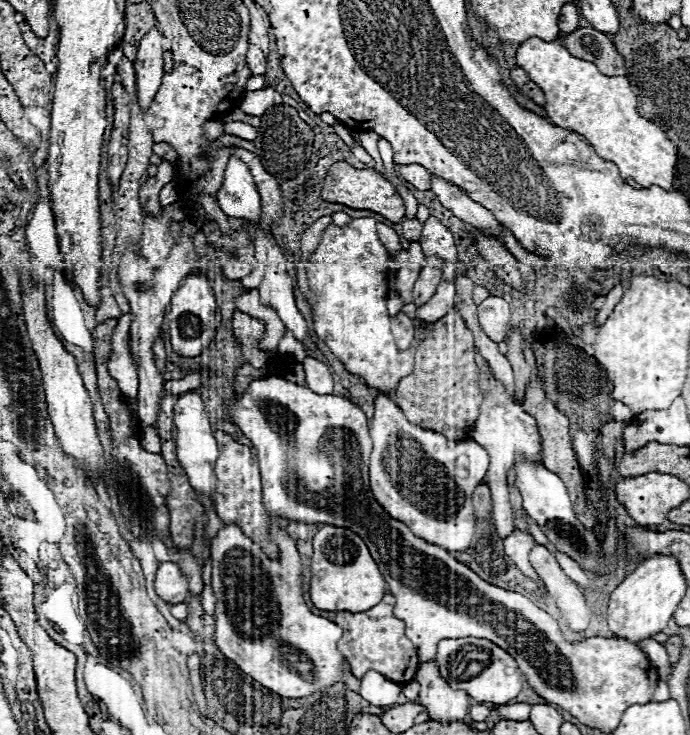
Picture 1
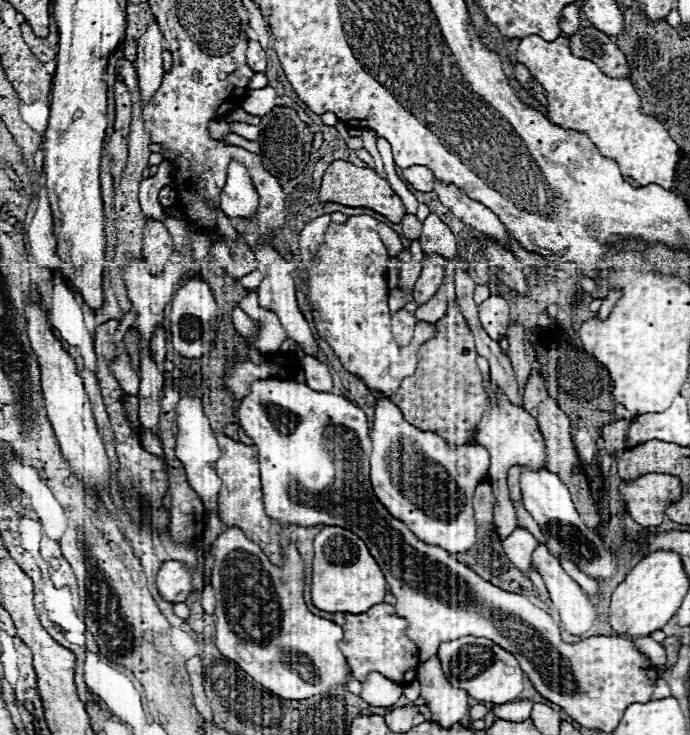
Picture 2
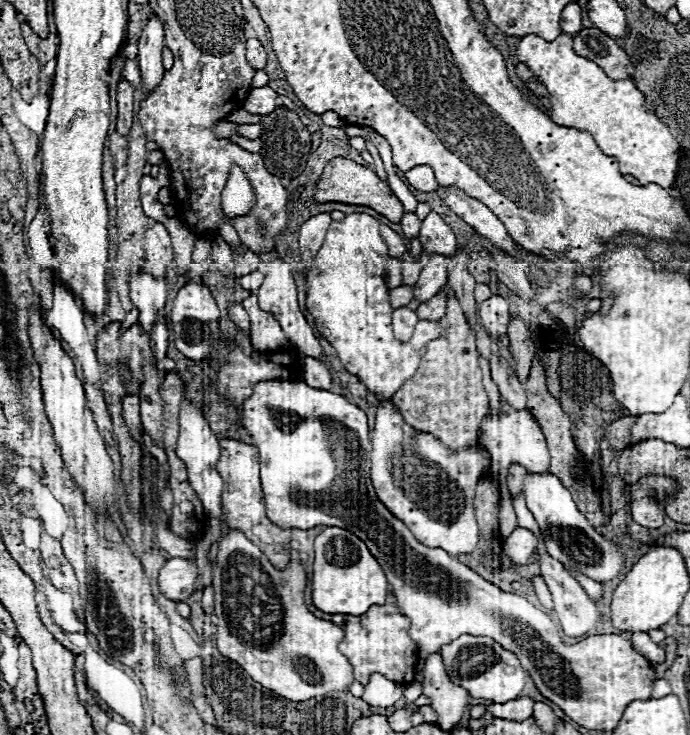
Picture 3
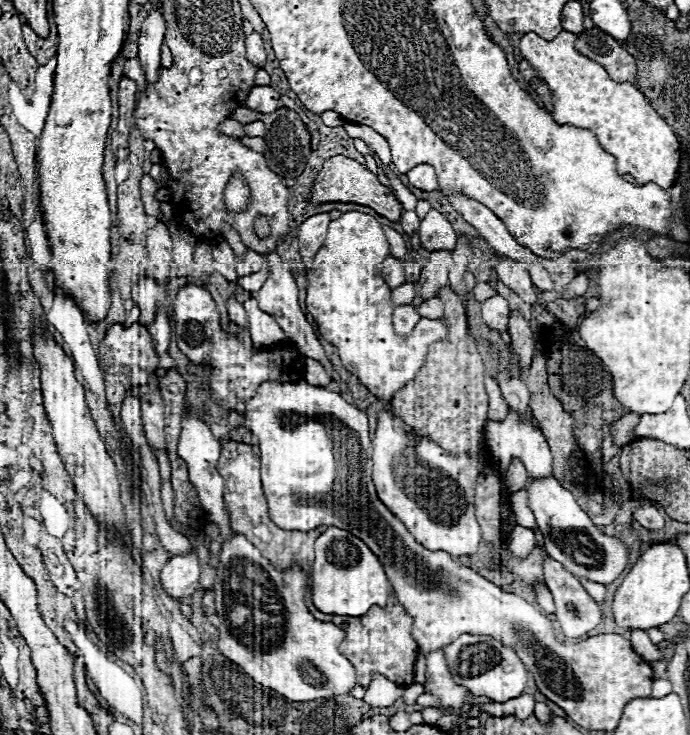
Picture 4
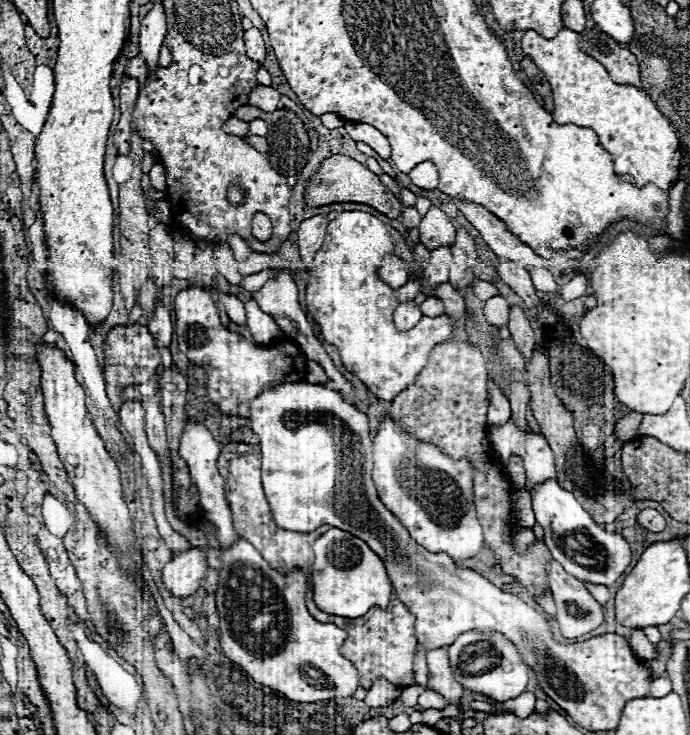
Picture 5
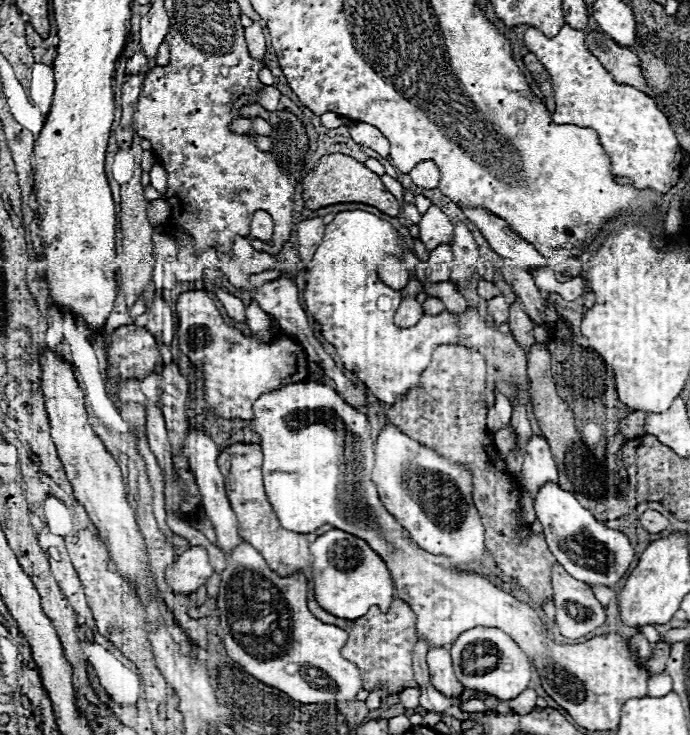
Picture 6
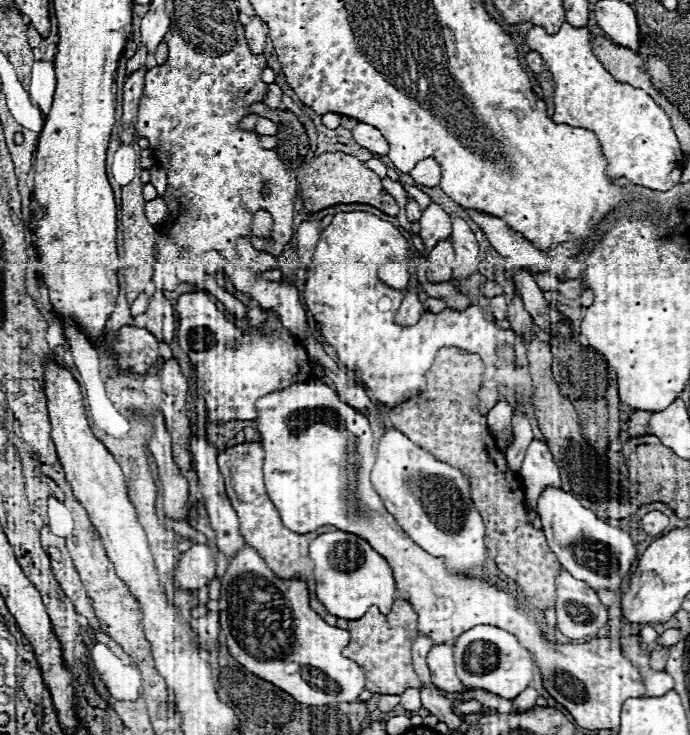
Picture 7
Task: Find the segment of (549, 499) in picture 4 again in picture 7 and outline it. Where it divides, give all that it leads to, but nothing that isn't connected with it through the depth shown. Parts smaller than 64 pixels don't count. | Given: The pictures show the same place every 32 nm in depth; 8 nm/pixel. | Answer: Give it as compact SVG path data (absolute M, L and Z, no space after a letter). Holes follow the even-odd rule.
M546 488L540 494L536 512L542 518L542 530L548 544L566 572L584 580L594 590L620 592L618 588L622 588L622 578L626 576L628 580L630 566L636 560L636 546L626 530L600 520L592 510L580 506L570 492L558 488Z

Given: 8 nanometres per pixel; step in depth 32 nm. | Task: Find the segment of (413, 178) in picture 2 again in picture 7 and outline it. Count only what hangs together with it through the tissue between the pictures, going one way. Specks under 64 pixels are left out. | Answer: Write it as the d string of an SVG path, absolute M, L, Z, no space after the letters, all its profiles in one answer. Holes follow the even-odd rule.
M424 158L414 166L410 176L416 180L416 184L432 188L432 186L440 184L440 166L432 158Z

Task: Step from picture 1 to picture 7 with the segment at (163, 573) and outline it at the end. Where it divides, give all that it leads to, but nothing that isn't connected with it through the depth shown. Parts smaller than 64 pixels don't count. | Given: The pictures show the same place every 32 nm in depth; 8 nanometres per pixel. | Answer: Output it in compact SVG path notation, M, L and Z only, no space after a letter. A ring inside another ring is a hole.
M194 544L186 550L174 572L178 588L198 590L216 578L216 556L210 546Z

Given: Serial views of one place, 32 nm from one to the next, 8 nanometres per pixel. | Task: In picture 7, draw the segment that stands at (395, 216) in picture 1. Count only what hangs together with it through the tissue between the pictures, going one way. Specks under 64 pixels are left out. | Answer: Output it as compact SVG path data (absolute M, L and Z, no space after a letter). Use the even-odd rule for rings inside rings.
M322 152L320 156L308 154L298 168L296 180L304 210L308 212L318 212L336 204L370 204L390 216L398 214L396 200L384 190L380 178L370 168L366 168L364 162L356 160L356 156L348 156L344 152Z

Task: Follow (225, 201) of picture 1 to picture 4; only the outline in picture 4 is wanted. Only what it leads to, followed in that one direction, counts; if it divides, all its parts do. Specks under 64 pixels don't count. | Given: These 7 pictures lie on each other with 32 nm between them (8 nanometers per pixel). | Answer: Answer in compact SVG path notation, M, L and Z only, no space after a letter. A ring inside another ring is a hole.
M234 176L228 186L226 186L226 192L224 192L224 200L226 200L226 206L234 212L238 210L244 210L248 200L250 200L250 192L246 188L246 184L242 182L240 176Z

